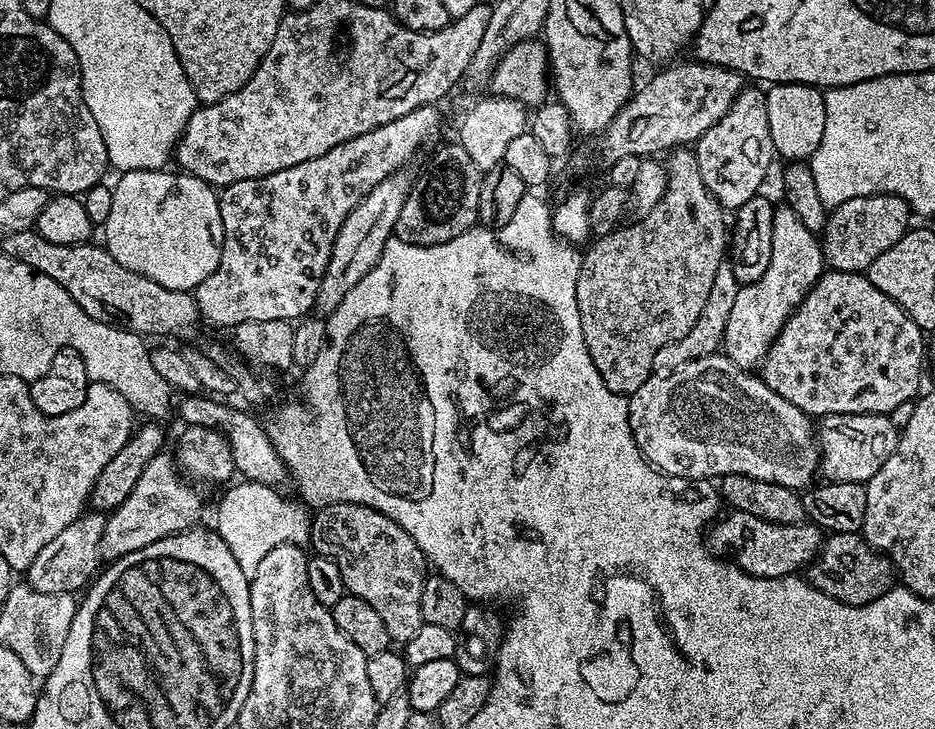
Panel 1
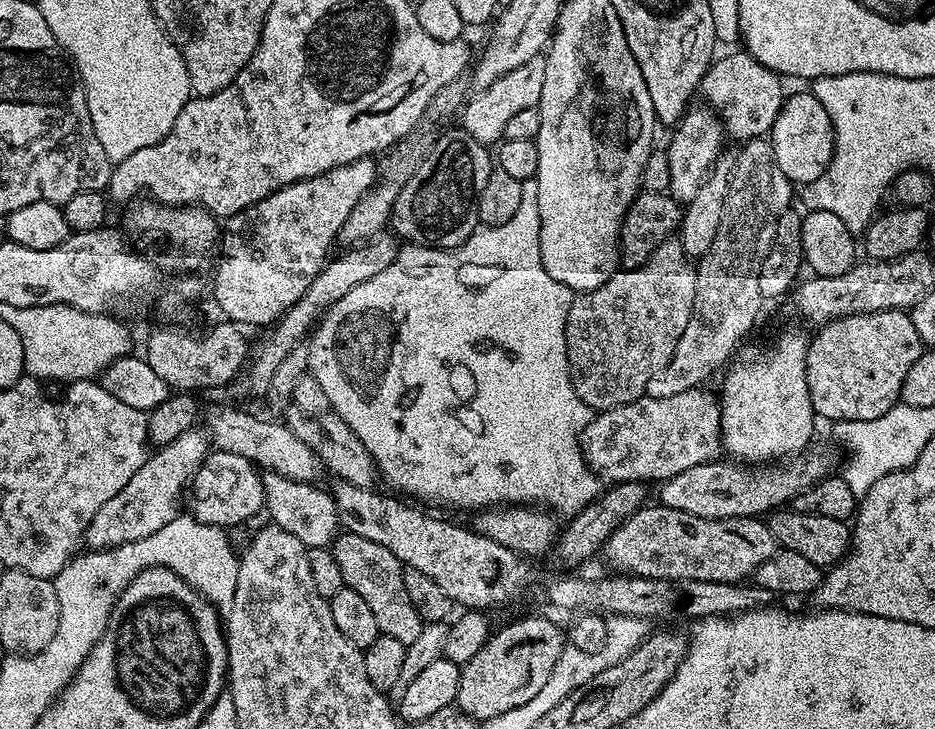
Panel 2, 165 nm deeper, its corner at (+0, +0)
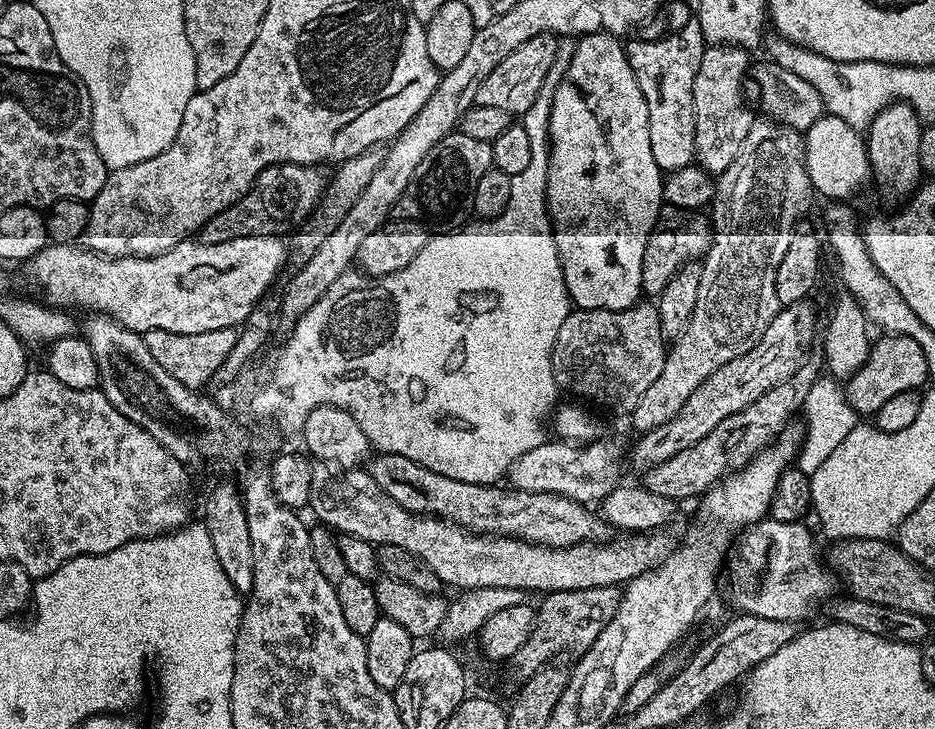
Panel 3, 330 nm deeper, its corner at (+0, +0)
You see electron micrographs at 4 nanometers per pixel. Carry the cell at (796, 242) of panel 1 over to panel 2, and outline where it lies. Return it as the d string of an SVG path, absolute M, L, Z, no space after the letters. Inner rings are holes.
M788 328L765 352L756 352L745 360L737 359L727 369L729 372L724 380L724 396L722 392L721 401L720 435L723 451L729 452L733 461L743 462L748 466L764 466L769 462L780 462L803 453L800 451L811 442L818 417L810 402L810 386L806 386L809 339L809 333L804 333L802 329Z

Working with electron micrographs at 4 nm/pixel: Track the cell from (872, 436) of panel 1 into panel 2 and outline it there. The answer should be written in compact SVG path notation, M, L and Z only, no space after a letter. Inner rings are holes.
M717 458L707 464L690 466L690 470L682 470L682 474L674 474L674 478L663 481L659 485L658 500L674 510L698 514L698 518L707 520L725 520L735 516L760 518L787 505L799 492L829 475L830 468L826 461L800 459L804 458L751 468L740 462L723 464L723 459Z

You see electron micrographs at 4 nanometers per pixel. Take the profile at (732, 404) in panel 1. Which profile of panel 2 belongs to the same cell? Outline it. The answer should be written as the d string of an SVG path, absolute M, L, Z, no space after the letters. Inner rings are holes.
M701 386L682 390L682 394L670 394L670 398L654 398L645 394L629 404L597 411L578 438L584 461L604 482L663 482L674 478L674 474L682 474L682 470L690 470L690 466L707 464L717 459L722 452L721 401L717 393L715 396L706 389Z

